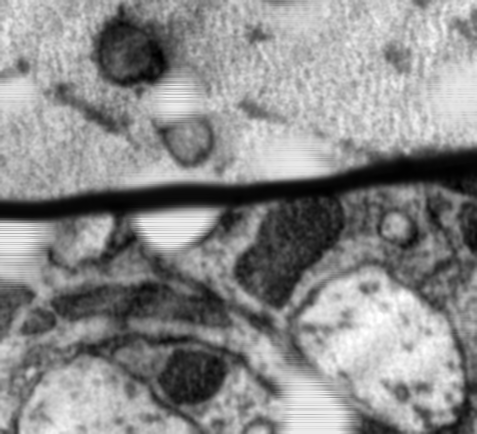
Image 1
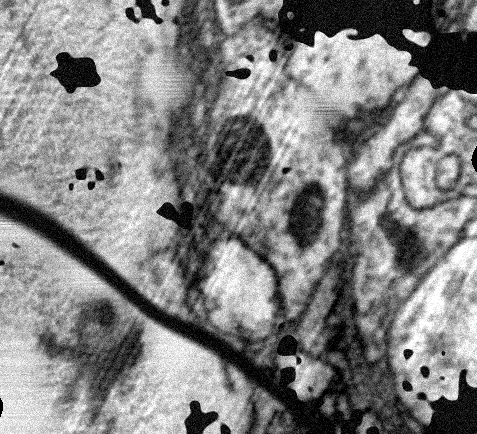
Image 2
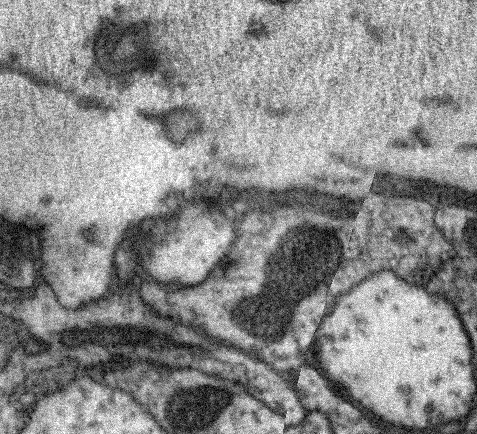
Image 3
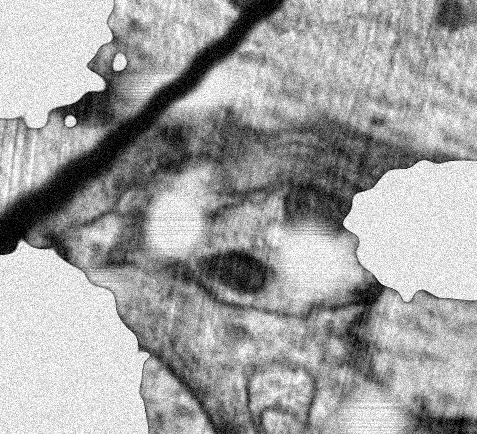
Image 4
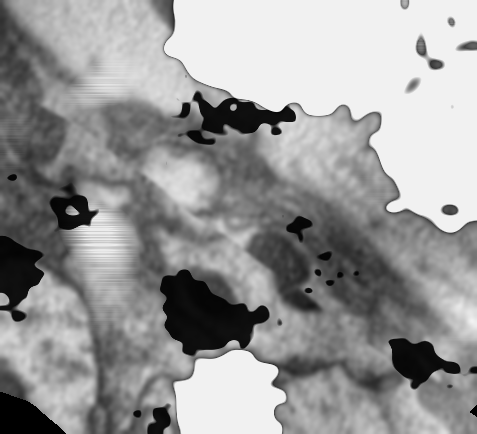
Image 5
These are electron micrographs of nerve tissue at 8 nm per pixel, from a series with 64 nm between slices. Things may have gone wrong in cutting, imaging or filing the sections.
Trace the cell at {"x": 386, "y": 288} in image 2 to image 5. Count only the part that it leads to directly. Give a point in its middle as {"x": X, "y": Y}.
{"x": 140, "y": 338}

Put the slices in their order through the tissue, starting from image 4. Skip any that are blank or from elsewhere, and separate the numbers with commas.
4, 5, 2, 3, 1

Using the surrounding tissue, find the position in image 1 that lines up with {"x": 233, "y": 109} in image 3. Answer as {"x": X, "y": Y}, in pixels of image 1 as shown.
{"x": 240, "y": 118}

